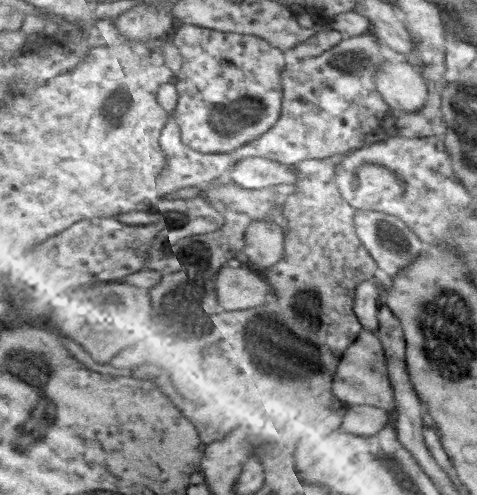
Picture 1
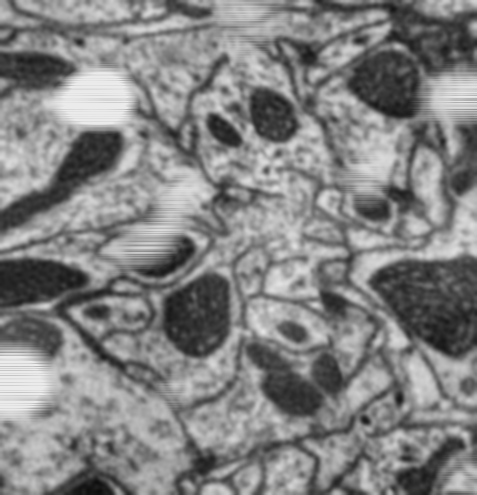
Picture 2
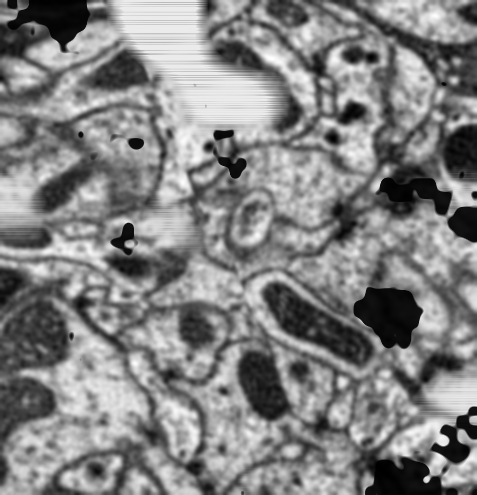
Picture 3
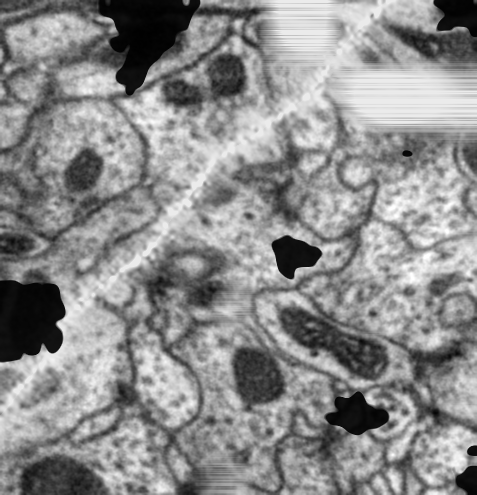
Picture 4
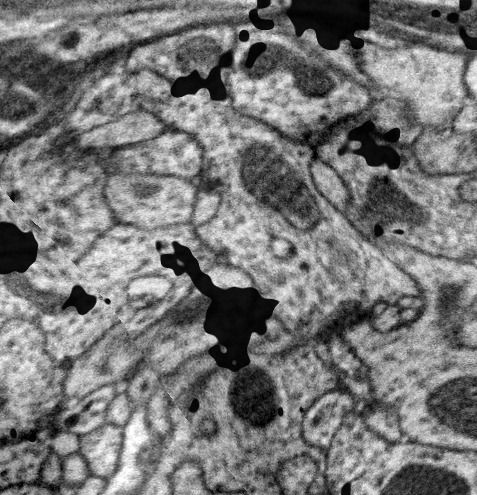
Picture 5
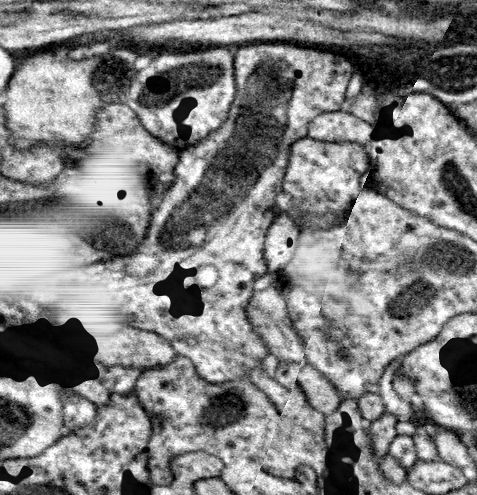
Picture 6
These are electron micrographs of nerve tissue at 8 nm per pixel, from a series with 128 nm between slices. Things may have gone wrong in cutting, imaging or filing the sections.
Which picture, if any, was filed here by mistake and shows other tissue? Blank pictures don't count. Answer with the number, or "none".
none

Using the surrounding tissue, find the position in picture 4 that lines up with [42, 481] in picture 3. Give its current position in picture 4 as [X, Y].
[38, 460]

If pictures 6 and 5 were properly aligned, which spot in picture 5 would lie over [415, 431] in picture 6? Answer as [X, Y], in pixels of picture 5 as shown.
[58, 446]

